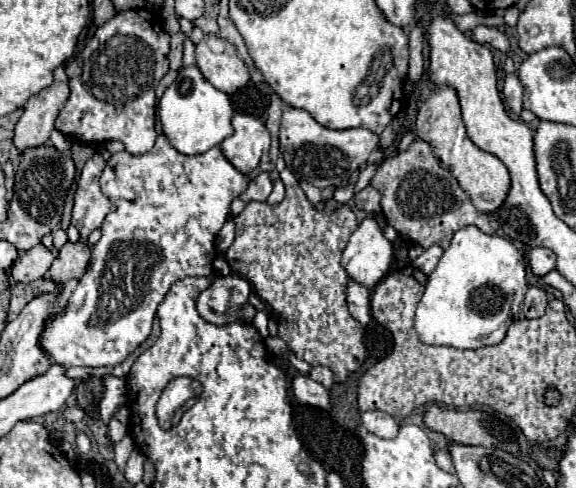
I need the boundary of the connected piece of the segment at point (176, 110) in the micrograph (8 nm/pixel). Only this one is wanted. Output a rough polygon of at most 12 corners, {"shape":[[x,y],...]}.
{"shape":[[197,65],[159,101],[163,135],[199,155],[233,133],[229,97]]}

